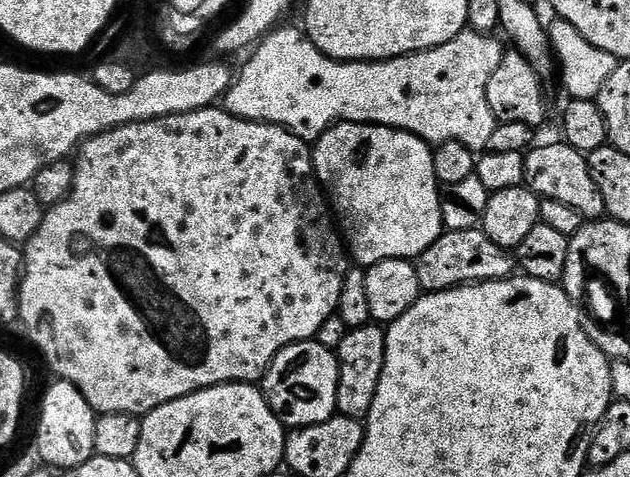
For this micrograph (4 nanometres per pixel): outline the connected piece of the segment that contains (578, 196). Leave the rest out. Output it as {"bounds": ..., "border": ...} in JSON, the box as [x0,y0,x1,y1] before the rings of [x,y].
{"bounds":[525,143,607,219],"border":[[[566,143],[559,145],[536,144],[525,154],[525,185],[536,197],[543,201],[557,199],[557,203],[565,203],[573,207],[584,219],[599,219],[607,212],[605,199],[601,199],[601,191],[597,191],[597,183],[593,183],[593,175],[589,175],[587,158]]]}

